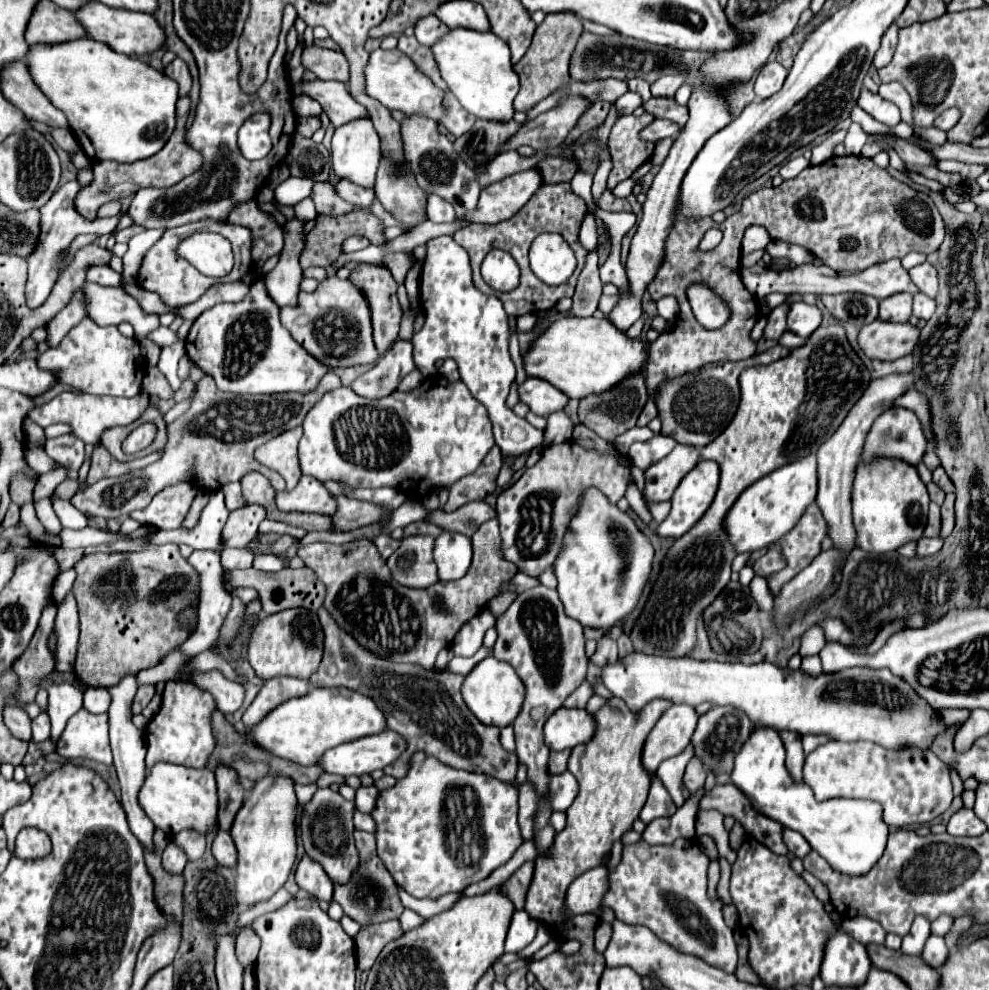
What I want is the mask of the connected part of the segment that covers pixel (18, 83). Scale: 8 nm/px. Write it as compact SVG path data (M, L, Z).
M24 61L6 65L6 69L2 71L2 93L8 101L18 105L18 109L22 109L26 117L52 129L70 129L66 115L60 109L54 109L52 101L42 93L42 89L34 85L34 79L30 77L28 65Z

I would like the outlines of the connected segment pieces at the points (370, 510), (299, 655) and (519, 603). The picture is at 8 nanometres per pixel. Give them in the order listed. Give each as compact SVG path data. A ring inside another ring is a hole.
M338 491L336 499L338 499L338 511L332 517L338 531L350 531L362 525L370 525L378 519L378 509L374 509L374 505L370 505L368 501L354 501Z
M284 609L280 613L260 617L248 641L248 661L260 679L296 677L310 679L318 669L324 653L324 633L318 613L310 609Z
M538 585L518 593L514 603L496 619L498 639L492 655L514 667L526 685L526 701L520 715L512 723L516 735L516 755L528 767L528 779L536 785L538 793L546 793L548 773L548 747L542 741L542 725L546 717L560 709L570 693L586 679L588 657L584 655L584 627L580 621L570 619L558 599L556 589Z

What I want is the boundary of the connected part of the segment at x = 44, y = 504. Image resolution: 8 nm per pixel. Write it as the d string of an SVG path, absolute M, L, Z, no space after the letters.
M42 499L42 501L34 503L34 507L36 507L36 515L42 521L42 525L46 527L48 535L54 537L54 539L58 539L58 535L62 531L62 525L60 525L60 519L56 517L54 509L52 509L52 501L50 499Z

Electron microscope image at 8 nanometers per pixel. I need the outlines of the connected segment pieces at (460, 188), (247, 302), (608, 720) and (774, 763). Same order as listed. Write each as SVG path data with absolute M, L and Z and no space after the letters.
M420 115L406 117L406 121L402 123L402 141L406 145L404 147L406 159L412 163L416 181L424 191L436 193L442 199L450 201L458 219L464 219L468 215L468 211L476 209L478 195L480 195L480 187L476 183L476 173L472 169L468 169L464 165L464 161L456 155L448 137L438 131L436 121L420 117Z
M258 277L248 295L238 303L220 303L208 311L204 311L192 325L186 337L186 351L190 359L210 377L214 377L218 389L228 393L310 393L328 373L328 365L322 365L316 357L306 353L302 345L298 345L292 335L280 323L280 307L274 305L274 299L266 293L264 277Z
M610 699L608 705L594 713L598 729L592 741L572 749L568 771L576 777L580 791L566 811L566 827L556 833L554 845L550 845L550 857L536 857L534 877L524 901L528 915L542 923L558 941L578 939L582 943L584 937L594 937L598 917L594 913L568 915L566 891L576 877L604 863L610 857L612 845L620 841L626 831L632 831L650 789L650 773L642 769L640 761L642 745L658 717L670 705L670 701L654 699L636 717L622 699Z
M756 727L734 761L730 779L750 797L754 807L770 819L804 835L832 869L846 875L866 875L882 857L888 841L888 825L882 821L882 805L866 799L816 801L806 783L796 783L784 767L786 749L776 729Z

